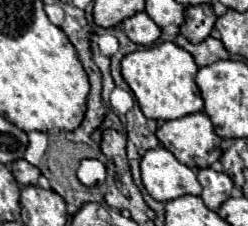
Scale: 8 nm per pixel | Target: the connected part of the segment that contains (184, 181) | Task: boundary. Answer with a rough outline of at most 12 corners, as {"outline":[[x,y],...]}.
{"outline":[[167,148],[141,158],[145,190],[159,202],[201,194],[191,168]]}

